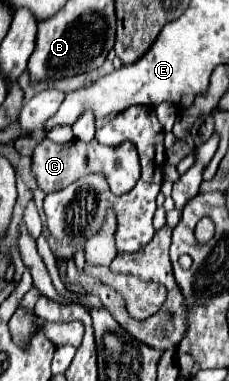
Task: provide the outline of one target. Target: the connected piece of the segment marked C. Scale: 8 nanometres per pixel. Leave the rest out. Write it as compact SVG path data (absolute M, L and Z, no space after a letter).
M44 139L34 149L32 175L42 191L58 191L58 189L70 185L72 181L76 181L84 175L90 175L90 173L104 175L112 193L126 193L128 189L132 189L136 185L136 181L140 177L140 161L136 147L128 141L124 141L116 147L108 147L108 145L98 143L96 139L92 139L90 143L74 139L74 141L68 141L68 145L56 145L56 143Z

